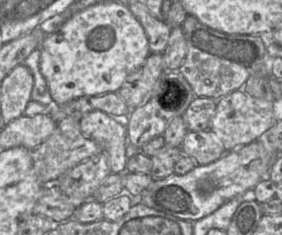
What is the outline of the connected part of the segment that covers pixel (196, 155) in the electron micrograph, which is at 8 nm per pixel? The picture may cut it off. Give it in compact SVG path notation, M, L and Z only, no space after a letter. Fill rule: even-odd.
M208 130L188 131L182 145L182 153L190 156L196 165L206 165L219 159L226 151L214 134Z

